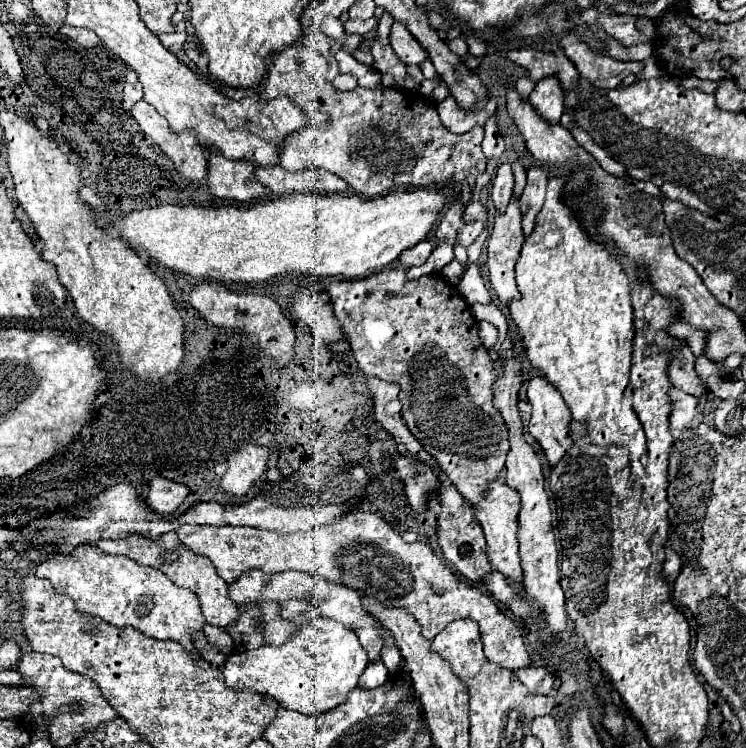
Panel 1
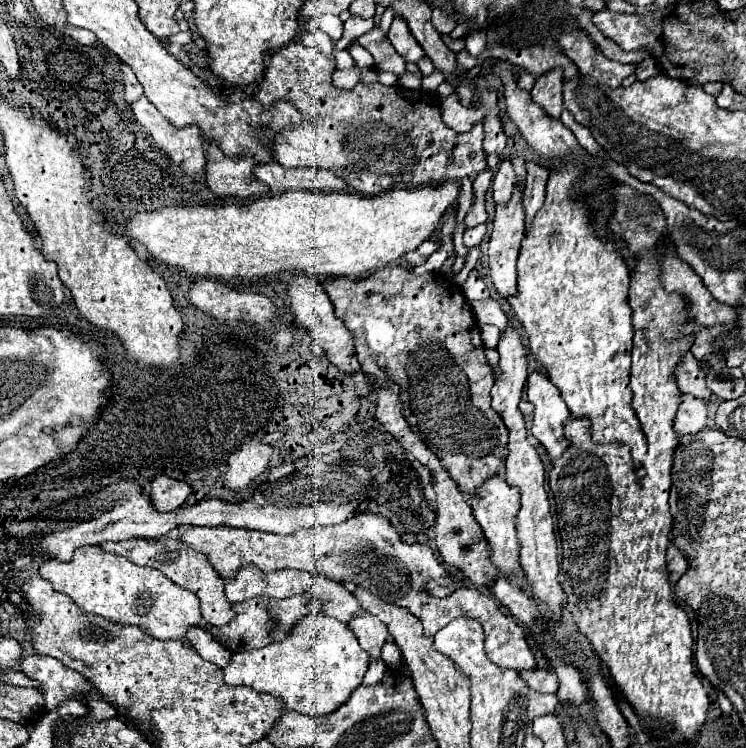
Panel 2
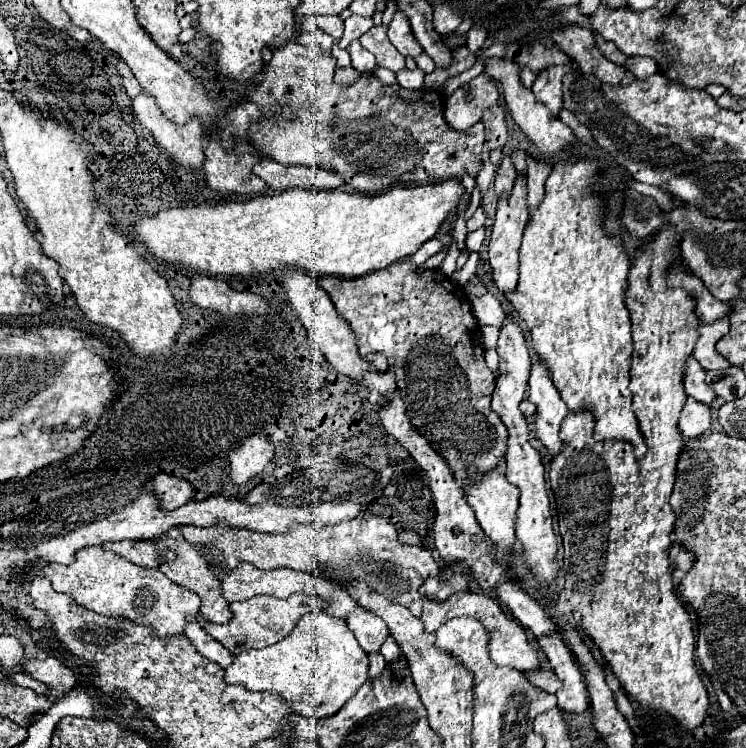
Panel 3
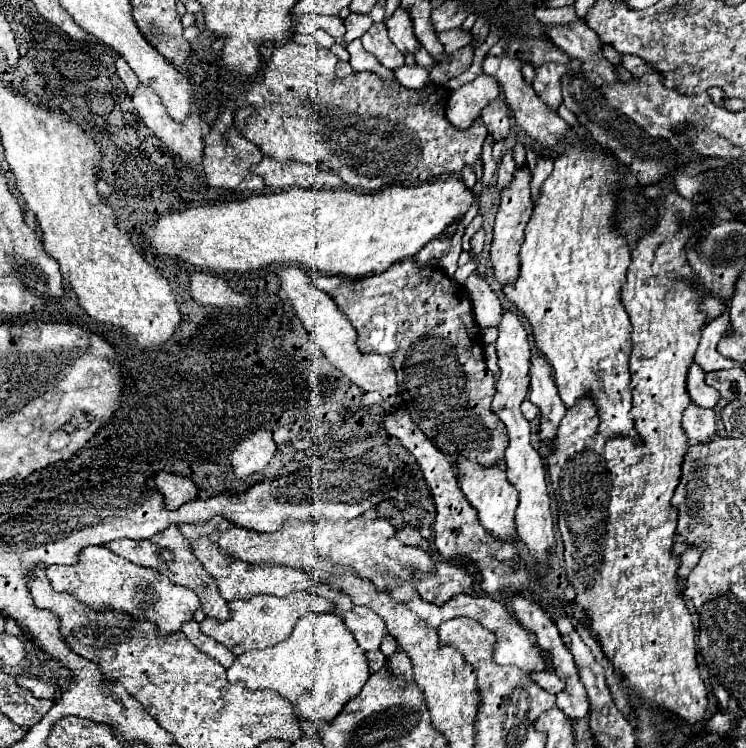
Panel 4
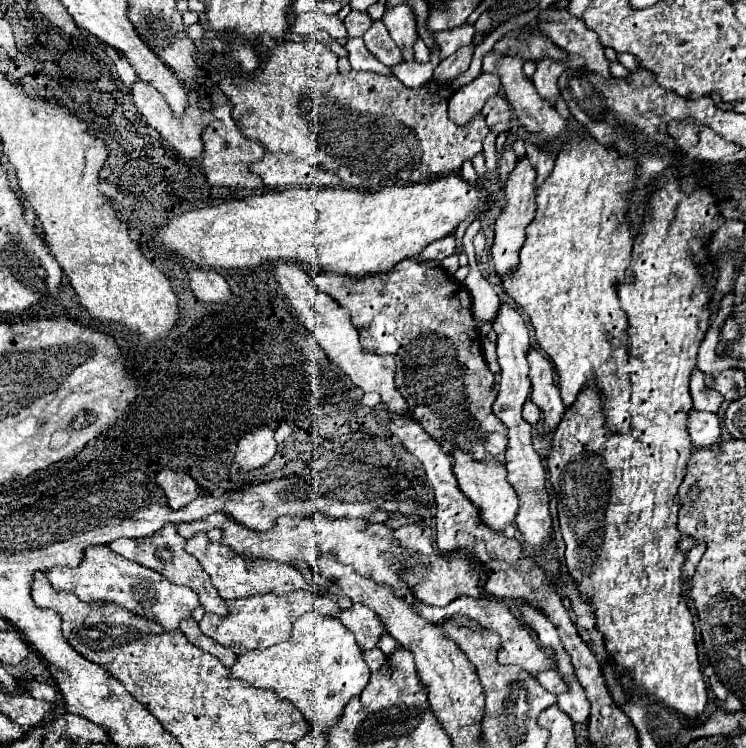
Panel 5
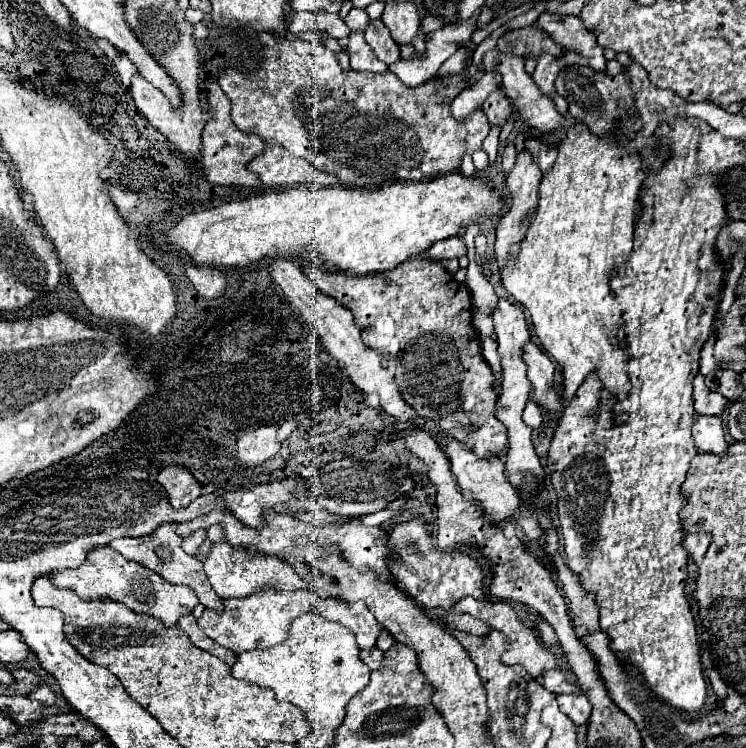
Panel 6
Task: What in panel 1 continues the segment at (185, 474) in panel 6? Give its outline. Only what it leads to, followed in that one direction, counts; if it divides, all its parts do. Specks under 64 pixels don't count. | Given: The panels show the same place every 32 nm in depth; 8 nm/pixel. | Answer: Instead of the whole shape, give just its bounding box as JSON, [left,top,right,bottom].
[146,478,190,514]

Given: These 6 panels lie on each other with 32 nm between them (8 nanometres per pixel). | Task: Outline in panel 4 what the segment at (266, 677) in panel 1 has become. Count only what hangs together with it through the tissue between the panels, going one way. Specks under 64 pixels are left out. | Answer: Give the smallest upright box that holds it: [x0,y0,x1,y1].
[226,614,370,728]

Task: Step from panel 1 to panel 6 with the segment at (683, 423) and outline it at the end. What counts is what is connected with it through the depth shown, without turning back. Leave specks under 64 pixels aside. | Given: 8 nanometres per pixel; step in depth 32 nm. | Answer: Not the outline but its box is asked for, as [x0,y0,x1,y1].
[692,414,728,454]

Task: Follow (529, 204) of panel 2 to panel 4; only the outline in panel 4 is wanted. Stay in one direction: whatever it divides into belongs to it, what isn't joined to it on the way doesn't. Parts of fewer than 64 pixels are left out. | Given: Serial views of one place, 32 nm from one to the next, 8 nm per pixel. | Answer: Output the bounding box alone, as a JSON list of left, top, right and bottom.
[526,148,552,204]

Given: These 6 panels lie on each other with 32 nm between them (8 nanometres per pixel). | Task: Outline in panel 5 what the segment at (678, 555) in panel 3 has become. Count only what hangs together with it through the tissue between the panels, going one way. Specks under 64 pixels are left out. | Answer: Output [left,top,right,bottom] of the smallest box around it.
[678,538,706,578]

